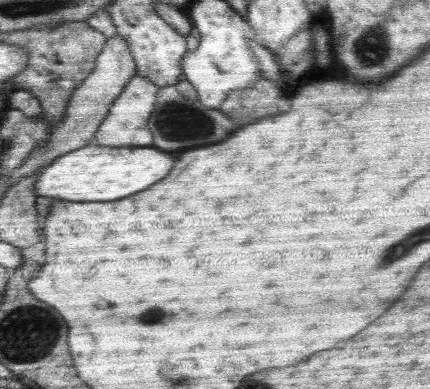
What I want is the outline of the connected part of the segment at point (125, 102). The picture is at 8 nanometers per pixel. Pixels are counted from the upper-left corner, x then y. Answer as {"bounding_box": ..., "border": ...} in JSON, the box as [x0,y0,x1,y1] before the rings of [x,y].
{"bounding_box":[92,73,159,147],"border":[[[137,73],[130,79],[130,82],[122,89],[122,93],[112,101],[108,115],[104,117],[104,121],[98,125],[92,142],[96,146],[107,147],[134,147],[151,146],[153,143],[153,135],[147,125],[150,114],[154,111],[154,102],[159,88]]]}

